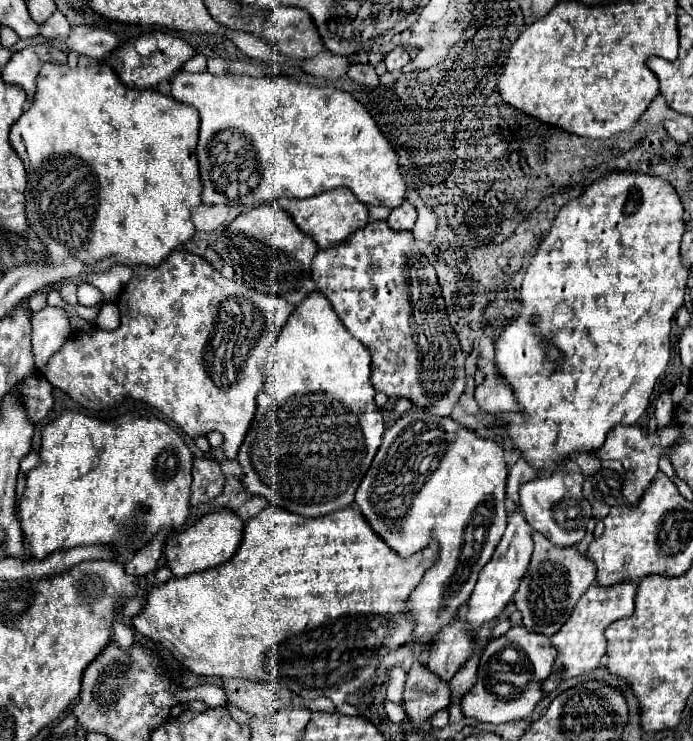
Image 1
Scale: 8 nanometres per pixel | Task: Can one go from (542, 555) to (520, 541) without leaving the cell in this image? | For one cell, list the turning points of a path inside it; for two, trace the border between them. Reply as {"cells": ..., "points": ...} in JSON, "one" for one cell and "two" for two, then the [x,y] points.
{"cells":"two","points":[[512,601],[530,564],[534,550],[532,539],[534,531]]}

